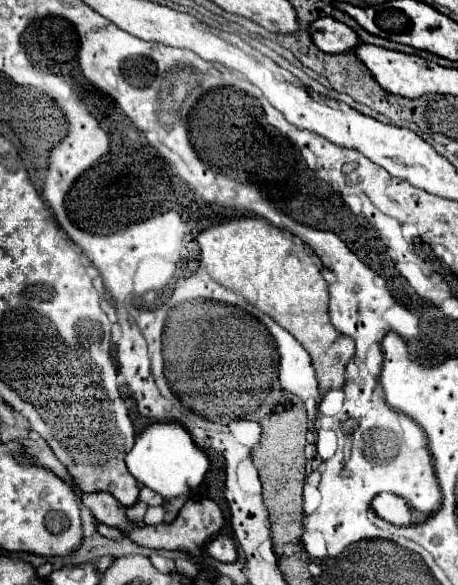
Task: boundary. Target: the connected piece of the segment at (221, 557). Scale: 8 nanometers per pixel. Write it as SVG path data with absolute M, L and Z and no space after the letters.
M218 535L214 537L208 547L206 547L208 555L216 561L222 561L222 563L234 563L238 559L238 551L236 551L236 543L234 539L230 539L228 535Z

